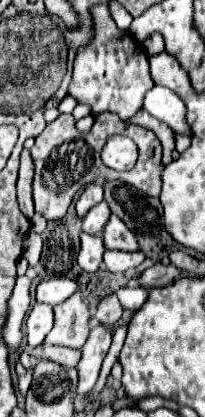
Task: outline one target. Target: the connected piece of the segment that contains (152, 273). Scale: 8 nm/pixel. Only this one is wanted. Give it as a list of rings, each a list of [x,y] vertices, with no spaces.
[[[158,263],[158,265],[142,271],[142,273],[136,275],[134,279],[136,279],[138,285],[142,285],[142,287],[160,287],[160,285],[164,287],[164,285],[172,283],[178,275],[180,275],[180,271],[174,269],[174,265],[162,265],[162,263]]]

